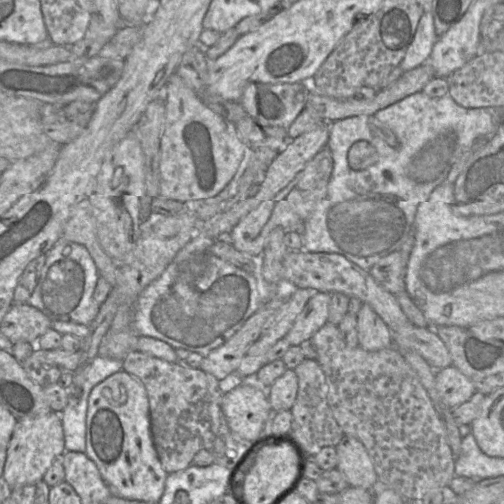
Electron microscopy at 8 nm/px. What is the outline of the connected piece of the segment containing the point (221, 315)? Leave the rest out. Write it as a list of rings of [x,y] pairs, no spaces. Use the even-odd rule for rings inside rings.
[[[197,231],[194,237],[188,242],[176,255],[172,263],[167,267],[164,273],[148,285],[138,296],[135,306],[134,306],[134,318],[133,324],[134,329],[139,335],[150,336],[152,338],[159,339],[168,343],[174,349],[185,349],[192,352],[199,353],[204,357],[207,354],[223,345],[228,339],[230,339],[247,321],[247,319],[252,316],[264,303],[259,289],[257,279],[254,275],[238,266],[235,266],[217,256],[210,253],[208,250],[211,245],[216,242],[217,239],[209,236],[206,231]]]

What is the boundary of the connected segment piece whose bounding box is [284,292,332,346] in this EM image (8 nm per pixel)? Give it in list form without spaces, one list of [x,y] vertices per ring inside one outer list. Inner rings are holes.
[[[318,292],[308,301],[284,337],[291,346],[300,346],[305,341],[310,341],[328,323],[331,297],[330,293]]]

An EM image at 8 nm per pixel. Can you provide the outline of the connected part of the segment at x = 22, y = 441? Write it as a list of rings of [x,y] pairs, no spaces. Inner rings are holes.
[[[51,411],[39,417],[18,419],[7,449],[2,482],[7,491],[43,480],[54,461],[66,452],[61,415]]]

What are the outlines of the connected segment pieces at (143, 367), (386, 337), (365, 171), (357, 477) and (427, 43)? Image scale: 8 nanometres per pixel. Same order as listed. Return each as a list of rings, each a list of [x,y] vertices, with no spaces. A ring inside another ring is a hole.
[[[132,351],[130,352],[125,359],[123,360],[123,371],[129,373],[136,379],[138,379],[145,387],[148,400],[149,400],[149,409],[150,409],[150,420],[151,420],[151,432],[153,437],[153,442],[155,449],[158,454],[158,458],[161,462],[163,469],[168,473],[174,473],[177,471],[182,471],[192,465],[193,457],[201,450],[212,450],[214,446],[215,439],[221,431],[221,403],[222,398],[225,393],[221,390],[219,386],[219,380],[201,370],[200,368],[191,368],[191,367],[182,367],[177,363],[172,363],[164,359],[154,357],[150,354],[141,352],[141,351]]]
[[[364,305],[357,318],[359,347],[378,351],[392,345],[392,333],[382,318],[368,305]]]
[[[422,91],[416,92],[373,115],[395,134],[399,143],[397,149],[372,134],[369,115],[331,122],[326,148],[332,154],[333,170],[326,197],[305,221],[304,251],[340,254],[367,271],[381,258],[399,251],[412,234],[419,206],[436,187],[445,182],[453,164],[470,149],[476,138],[496,133],[498,124],[491,115],[492,110],[498,109],[464,108],[448,93],[439,98],[430,98]]]
[[[344,436],[335,447],[338,455],[338,469],[349,487],[370,490],[378,480],[372,460],[364,445],[352,436]]]
[[[426,11],[420,18],[414,38],[398,65],[402,71],[408,72],[427,63],[437,38],[433,16],[430,11]]]

